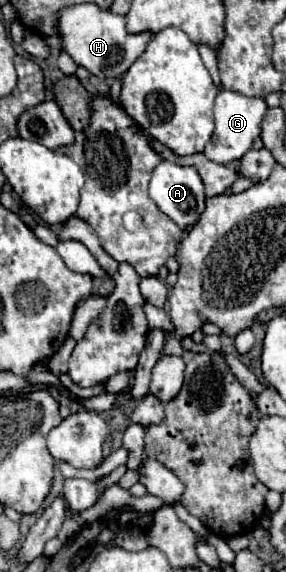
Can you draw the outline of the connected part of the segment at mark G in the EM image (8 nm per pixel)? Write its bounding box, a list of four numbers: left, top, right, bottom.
[205,90,267,164]

